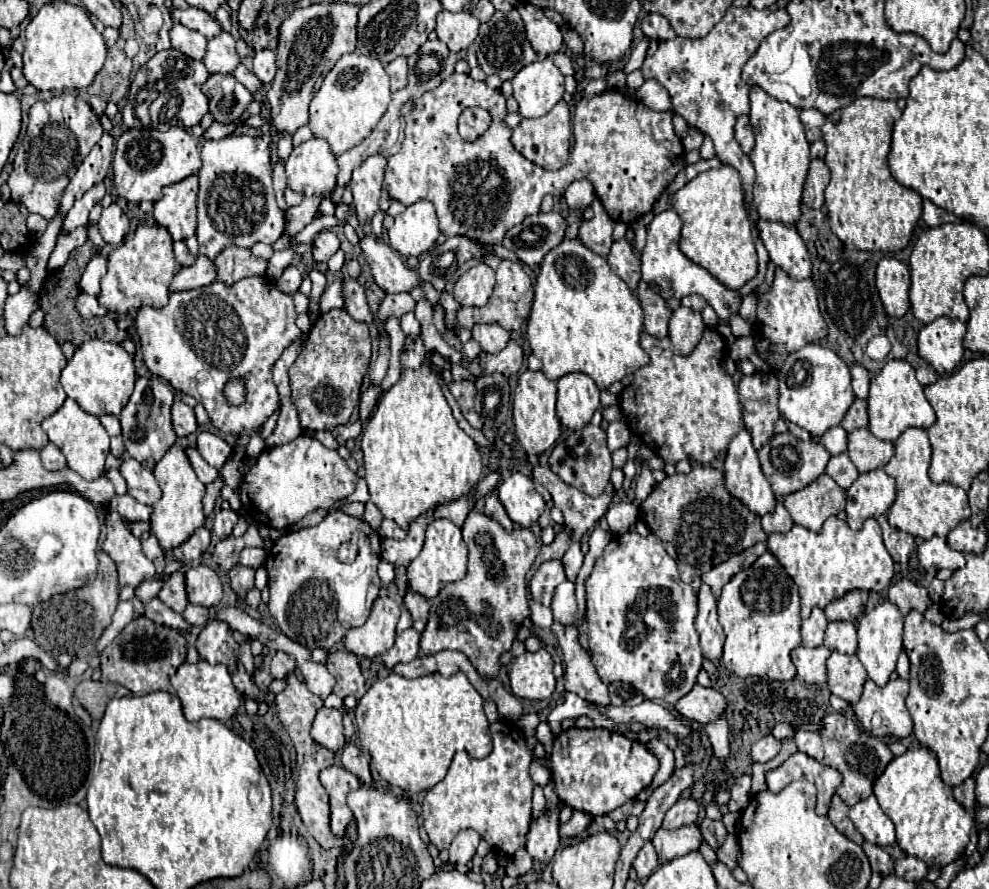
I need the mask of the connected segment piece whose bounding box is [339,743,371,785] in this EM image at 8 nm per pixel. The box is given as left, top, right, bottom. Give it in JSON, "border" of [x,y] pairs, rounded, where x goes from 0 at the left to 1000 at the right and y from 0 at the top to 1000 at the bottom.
{"border":[[[351,836],[347,843],[345,843],[345,861],[359,870],[367,881],[375,881],[375,867],[373,867],[373,852],[359,838],[359,836]]]}

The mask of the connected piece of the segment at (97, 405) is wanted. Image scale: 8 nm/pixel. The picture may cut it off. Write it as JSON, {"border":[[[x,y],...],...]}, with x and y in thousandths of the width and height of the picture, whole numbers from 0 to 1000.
{"border":[[[102,381],[86,384],[76,395],[68,413],[62,417],[62,433],[68,447],[78,451],[84,462],[98,469],[120,467],[126,453],[130,451],[130,444],[134,442],[137,426],[139,422],[137,422],[134,402],[120,386],[108,386]]]}

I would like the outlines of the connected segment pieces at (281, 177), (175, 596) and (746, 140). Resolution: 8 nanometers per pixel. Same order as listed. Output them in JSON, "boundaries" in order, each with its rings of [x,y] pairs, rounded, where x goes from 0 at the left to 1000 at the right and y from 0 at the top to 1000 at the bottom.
{"boundaries":[[[[278,181],[276,186],[276,210],[278,210],[278,219],[280,219],[280,231],[288,237],[288,224],[286,224],[286,215],[290,210],[290,199],[288,199],[288,188],[284,186],[284,181]]],[[[183,642],[175,645],[167,658],[161,665],[161,674],[171,681],[177,690],[185,690],[189,683],[189,669],[187,669],[187,647]]],[[[751,129],[749,134],[745,134],[745,141],[743,141],[743,156],[745,161],[749,163],[749,168],[757,174],[763,165],[763,156],[761,156],[761,145],[759,145],[759,138],[757,138],[757,132]]]]}

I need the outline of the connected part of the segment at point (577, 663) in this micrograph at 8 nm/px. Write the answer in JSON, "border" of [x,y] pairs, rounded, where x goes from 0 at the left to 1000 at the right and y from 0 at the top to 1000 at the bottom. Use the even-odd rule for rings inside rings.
{"border":[[[559,701],[559,712],[565,719],[565,726],[571,737],[571,775],[577,780],[583,780],[585,784],[614,795],[616,789],[616,777],[614,771],[606,764],[596,737],[587,730],[583,708],[577,705],[567,705]]]}

